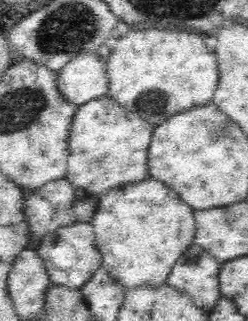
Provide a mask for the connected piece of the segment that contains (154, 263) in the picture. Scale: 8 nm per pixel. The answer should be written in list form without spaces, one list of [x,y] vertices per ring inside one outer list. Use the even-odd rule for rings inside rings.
[[[159,180],[113,188],[99,196],[96,210],[90,223],[95,228],[102,264],[126,289],[165,284],[175,262],[193,244],[196,222],[193,210]]]

